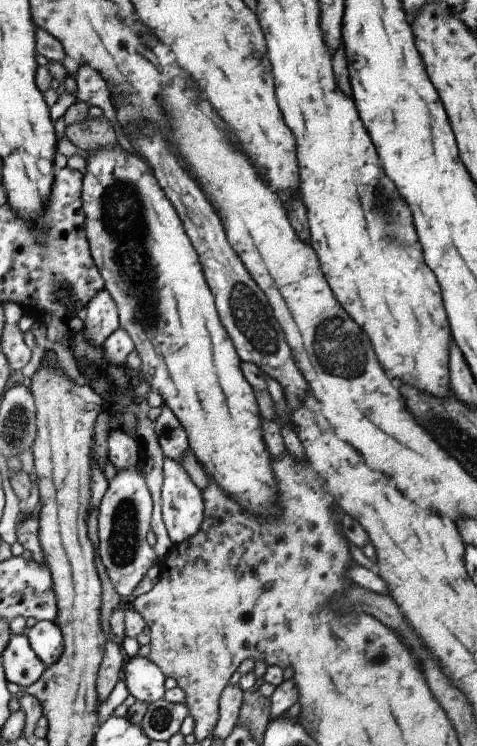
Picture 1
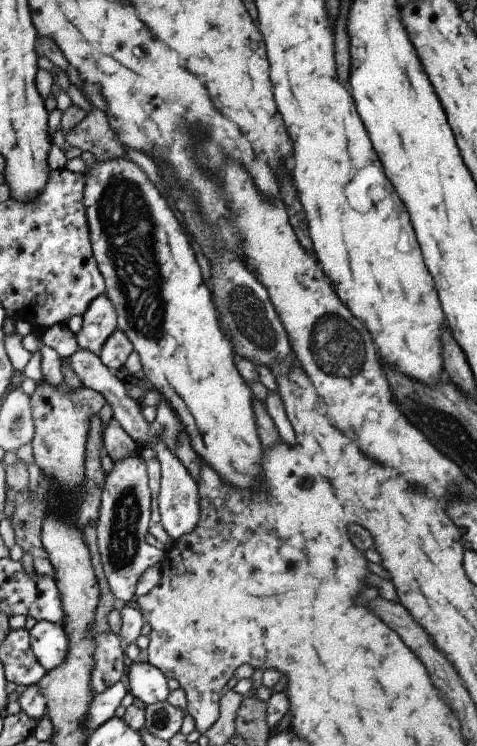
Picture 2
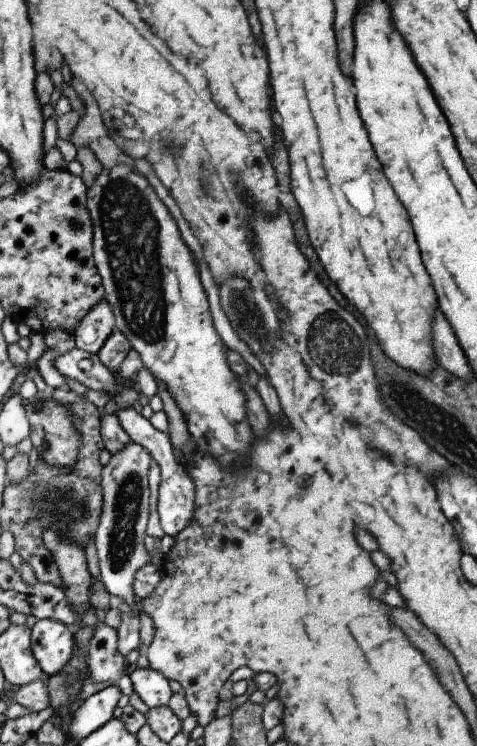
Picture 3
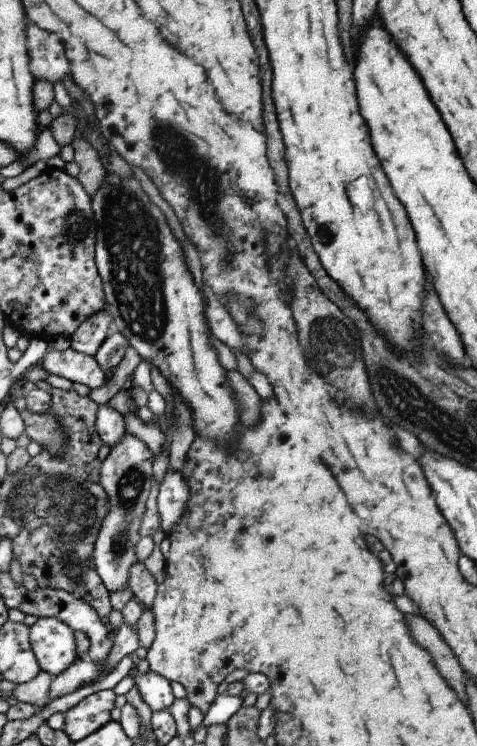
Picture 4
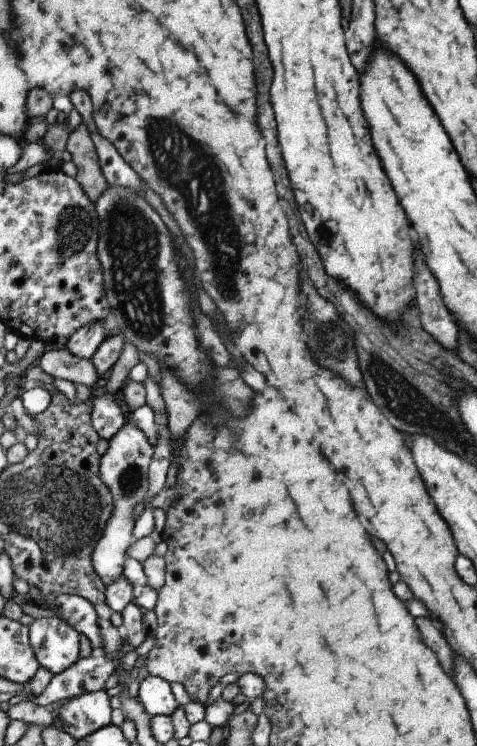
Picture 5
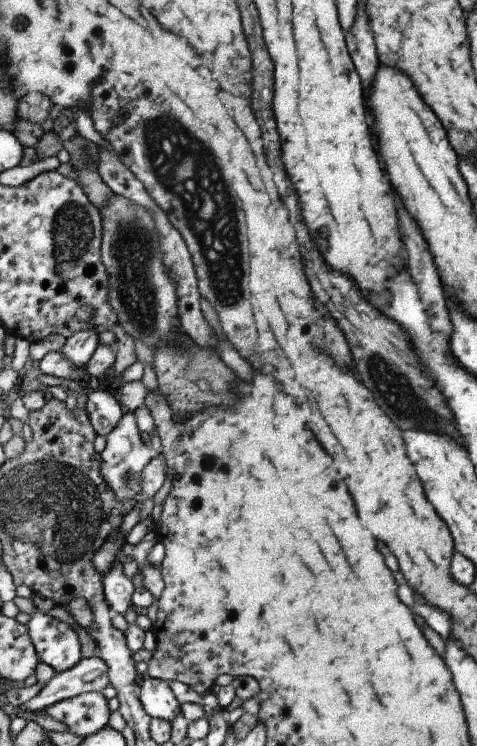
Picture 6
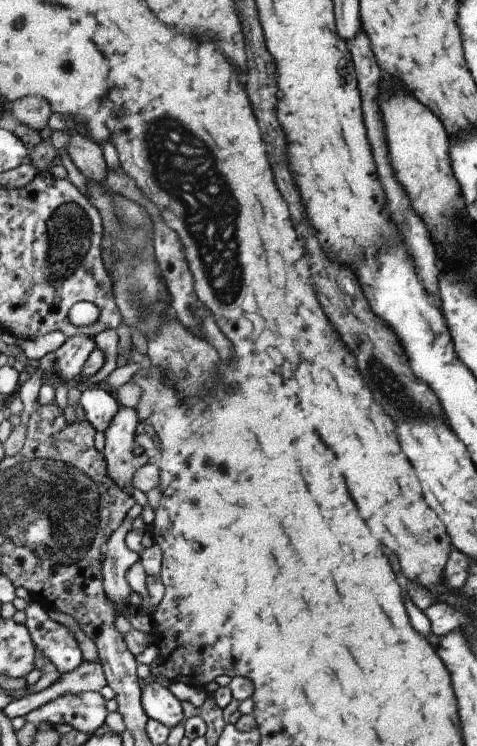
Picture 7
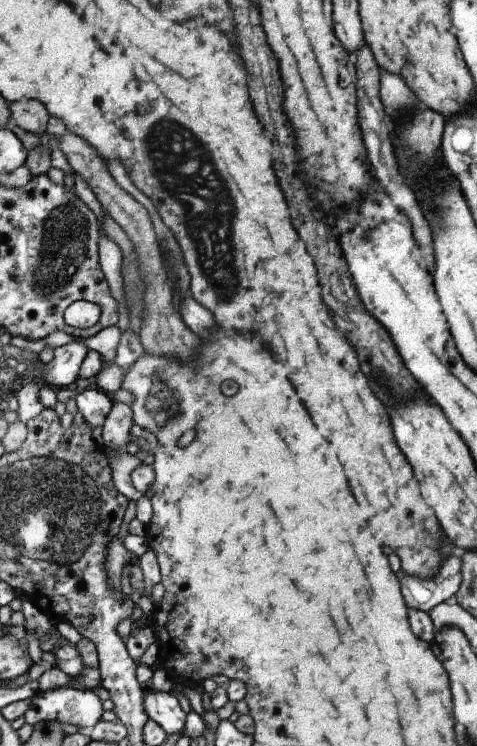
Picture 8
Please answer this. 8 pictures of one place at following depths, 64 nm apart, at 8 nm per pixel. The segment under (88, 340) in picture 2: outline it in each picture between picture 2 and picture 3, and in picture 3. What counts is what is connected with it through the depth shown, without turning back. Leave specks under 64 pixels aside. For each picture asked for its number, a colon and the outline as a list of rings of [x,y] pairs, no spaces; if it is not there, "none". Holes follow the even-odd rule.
3: [[[105,298],[101,304],[97,304],[81,322],[81,326],[73,332],[77,336],[77,350],[101,354],[107,340],[115,334],[117,316],[111,306],[111,302]]]

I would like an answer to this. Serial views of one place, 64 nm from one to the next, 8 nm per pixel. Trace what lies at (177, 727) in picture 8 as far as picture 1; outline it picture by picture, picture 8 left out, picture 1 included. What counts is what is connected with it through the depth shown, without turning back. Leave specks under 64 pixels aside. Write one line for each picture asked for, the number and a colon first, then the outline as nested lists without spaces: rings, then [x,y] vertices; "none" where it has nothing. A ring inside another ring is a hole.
1: [[[151,656],[129,658],[123,672],[125,672],[125,682],[129,686],[129,692],[131,696],[135,696],[135,700],[155,704],[167,696],[165,690],[167,676],[159,668],[159,664],[153,662]]]
2: [[[133,662],[127,666],[129,686],[135,700],[143,700],[147,706],[153,706],[157,702],[167,702],[171,692],[167,674],[153,666],[151,662]]]
3: [[[133,668],[129,672],[129,678],[133,680],[133,690],[151,706],[151,708],[159,708],[159,706],[169,706],[171,698],[175,696],[171,690],[171,682],[169,678],[155,670],[155,668]]]
4: [[[135,672],[135,684],[141,690],[143,700],[155,710],[155,712],[163,712],[169,710],[175,704],[175,696],[173,696],[173,688],[171,688],[171,680],[165,678],[163,674],[157,672],[147,672],[147,674],[139,674]]]
5: [[[147,676],[141,682],[141,696],[139,700],[143,702],[143,706],[147,708],[147,712],[155,718],[155,716],[173,716],[175,710],[179,708],[173,690],[171,690],[171,682],[159,676]]]
6: [[[147,676],[141,680],[139,690],[143,706],[153,718],[163,718],[173,722],[183,712],[183,704],[179,704],[179,700],[175,698],[169,682]]]
7: [[[151,678],[143,686],[143,706],[147,708],[147,714],[151,720],[165,722],[171,730],[177,724],[185,722],[185,708],[183,702],[177,700],[177,696],[157,678]]]

